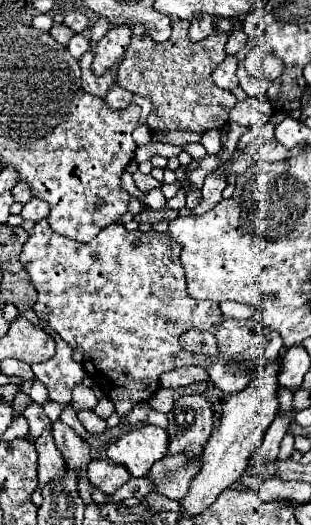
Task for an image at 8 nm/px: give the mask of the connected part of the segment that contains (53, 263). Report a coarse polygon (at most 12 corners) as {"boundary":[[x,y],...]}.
{"boundary":[[29,231],[33,311],[125,417],[185,365],[239,393],[285,347],[185,289],[167,233]]}

